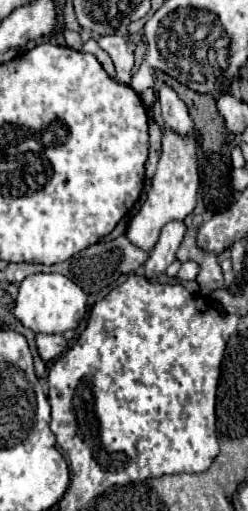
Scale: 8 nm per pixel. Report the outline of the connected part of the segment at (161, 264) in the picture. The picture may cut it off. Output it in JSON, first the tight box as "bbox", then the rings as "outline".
{"bbox":[145,221,185,279],"outline":[[[171,221],[163,227],[161,237],[145,263],[147,279],[157,279],[175,261],[175,253],[183,241],[183,235],[185,235],[185,223],[181,221]]]}

